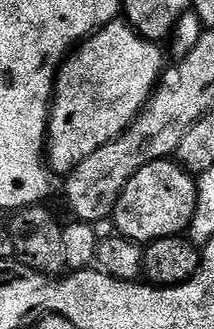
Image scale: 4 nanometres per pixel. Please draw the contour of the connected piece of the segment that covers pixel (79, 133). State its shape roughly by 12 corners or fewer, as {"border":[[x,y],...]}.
{"border":[[118,18],[57,71],[47,164],[133,125],[167,67]]}

